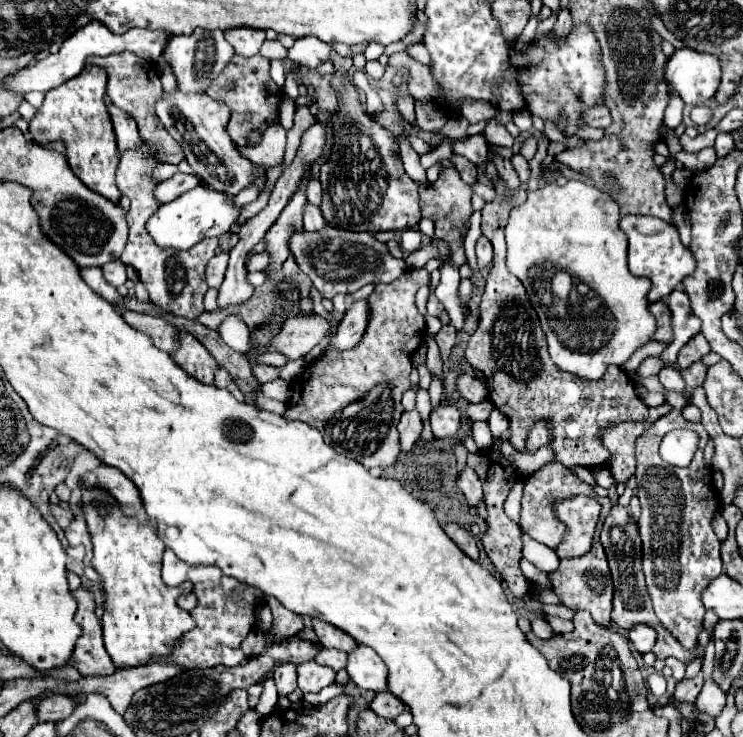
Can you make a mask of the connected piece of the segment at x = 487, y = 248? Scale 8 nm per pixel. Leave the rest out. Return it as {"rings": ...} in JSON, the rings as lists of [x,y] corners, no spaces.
{"rings":[[[481,236],[479,240],[477,240],[477,264],[479,264],[479,270],[485,270],[487,268],[487,264],[491,264],[493,262],[493,246],[491,246],[491,242],[485,238],[485,236]]]}

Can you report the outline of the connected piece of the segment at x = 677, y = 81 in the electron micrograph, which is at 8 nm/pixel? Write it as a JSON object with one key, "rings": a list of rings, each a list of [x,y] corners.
{"rings":[[[681,48],[667,62],[667,66],[665,66],[665,80],[667,80],[669,88],[675,88],[679,92],[679,96],[683,98],[685,104],[697,106],[697,104],[713,98],[715,92],[717,92],[717,86],[721,82],[719,58],[717,56],[711,56],[711,54],[695,52],[691,48]]]}

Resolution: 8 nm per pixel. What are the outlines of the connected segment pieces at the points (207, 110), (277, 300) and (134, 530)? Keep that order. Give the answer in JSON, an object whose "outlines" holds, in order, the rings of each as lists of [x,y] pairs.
{"outlines":[[[[175,88],[175,92],[163,92],[163,98],[157,102],[155,112],[159,116],[159,120],[165,124],[165,128],[169,130],[169,134],[181,144],[187,162],[191,164],[191,168],[215,190],[223,190],[225,194],[237,196],[243,188],[247,186],[255,186],[259,192],[265,188],[267,182],[267,174],[261,172],[257,174],[255,164],[251,160],[247,160],[245,156],[239,154],[235,142],[231,140],[231,136],[227,134],[227,122],[231,118],[231,108],[223,102],[217,102],[213,98],[209,98],[207,94],[183,94],[179,88]]],[[[309,174],[305,176],[305,180],[301,182],[301,188],[295,192],[295,196],[291,198],[291,202],[285,206],[285,210],[281,212],[279,220],[269,228],[269,232],[265,234],[265,252],[269,254],[269,266],[265,268],[267,272],[267,278],[265,278],[265,284],[255,288],[253,290],[253,296],[237,306],[237,308],[231,308],[231,314],[237,314],[241,316],[241,320],[247,324],[249,330],[255,330],[257,326],[265,324],[267,320],[271,320],[273,316],[279,316],[279,318],[289,318],[289,316],[303,316],[303,314],[313,314],[313,302],[311,302],[311,280],[307,278],[307,274],[303,274],[295,262],[295,258],[291,256],[289,252],[289,238],[295,230],[303,228],[301,222],[303,222],[303,208],[305,208],[305,186],[307,186],[307,178]]],[[[99,488],[81,490],[83,516],[93,538],[93,568],[103,578],[107,594],[103,624],[105,648],[117,668],[133,668],[149,664],[155,656],[171,654],[175,642],[195,628],[189,612],[177,606],[177,598],[187,594],[183,586],[167,586],[161,580],[163,542],[155,538],[155,524],[127,518],[113,496]]]]}

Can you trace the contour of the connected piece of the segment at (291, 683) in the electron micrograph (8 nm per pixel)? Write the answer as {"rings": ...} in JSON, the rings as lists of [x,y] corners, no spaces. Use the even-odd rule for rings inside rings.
{"rings":[[[287,662],[287,664],[279,664],[273,672],[273,680],[277,686],[277,692],[281,696],[291,694],[297,688],[297,672],[295,672],[295,664]]]}

